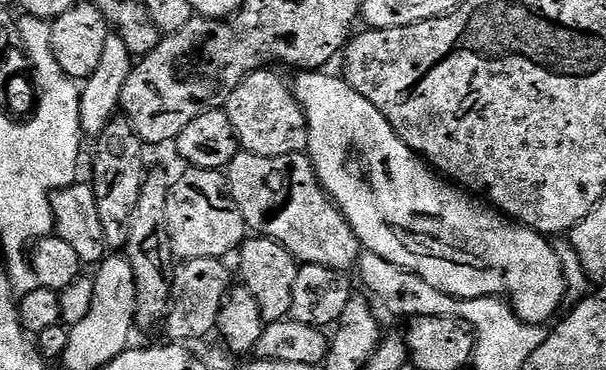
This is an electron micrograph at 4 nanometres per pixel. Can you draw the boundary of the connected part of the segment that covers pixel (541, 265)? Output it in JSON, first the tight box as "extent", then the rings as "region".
{"extent":[292,70,568,326],"region":[[[302,70],[297,75],[298,77],[292,80],[292,87],[298,105],[306,115],[306,148],[310,161],[314,163],[314,169],[319,182],[322,183],[323,190],[330,195],[334,205],[344,214],[344,218],[358,236],[359,245],[365,251],[380,254],[380,258],[384,258],[404,270],[416,273],[420,278],[424,278],[424,282],[428,282],[428,286],[436,286],[436,290],[449,296],[459,296],[467,300],[477,296],[497,294],[508,301],[520,319],[528,321],[530,324],[542,326],[547,323],[545,320],[551,319],[550,321],[553,321],[559,315],[558,307],[561,306],[562,299],[568,296],[566,275],[562,269],[562,257],[559,256],[557,247],[547,237],[543,236],[541,232],[534,231],[533,228],[525,227],[511,220],[509,216],[502,215],[497,208],[483,202],[469,191],[463,190],[457,183],[439,175],[427,161],[403,142],[402,137],[396,134],[396,130],[392,130],[388,118],[384,118],[384,114],[380,114],[380,110],[376,110],[376,106],[372,106],[372,102],[368,102],[368,98],[360,95],[341,75],[333,76],[330,70]]]}

